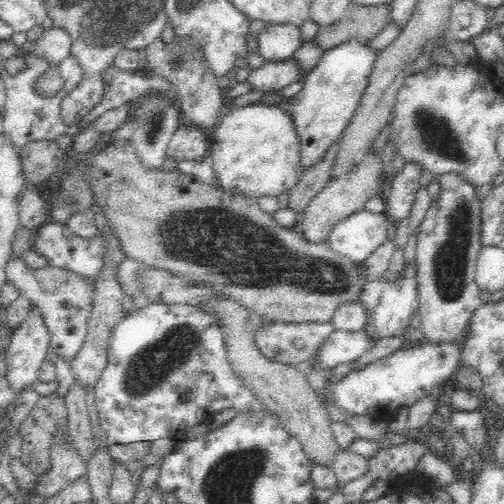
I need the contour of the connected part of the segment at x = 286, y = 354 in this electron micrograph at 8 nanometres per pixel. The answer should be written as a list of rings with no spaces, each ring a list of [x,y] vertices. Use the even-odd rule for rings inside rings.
[[[264,321],[255,330],[255,341],[271,360],[297,365],[312,361],[317,348],[334,329],[331,321]]]

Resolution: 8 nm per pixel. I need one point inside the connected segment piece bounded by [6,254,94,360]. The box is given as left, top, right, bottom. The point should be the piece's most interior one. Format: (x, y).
(64, 299)

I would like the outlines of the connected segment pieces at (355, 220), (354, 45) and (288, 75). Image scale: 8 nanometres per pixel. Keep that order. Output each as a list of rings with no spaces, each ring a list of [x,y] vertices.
[[[358,209],[332,226],[326,243],[337,254],[360,265],[388,241],[389,225],[383,213]]]
[[[352,40],[327,50],[316,66],[301,79],[302,90],[289,98],[286,111],[290,113],[298,135],[302,170],[318,164],[326,156],[328,148],[342,138],[366,88],[376,54],[375,49]]]
[[[294,60],[265,61],[260,68],[251,69],[245,82],[254,92],[276,92],[285,86],[298,82],[299,68]]]

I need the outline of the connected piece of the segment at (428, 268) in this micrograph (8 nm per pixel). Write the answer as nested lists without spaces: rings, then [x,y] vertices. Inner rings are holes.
[[[449,172],[438,175],[439,190],[431,197],[431,205],[420,223],[416,242],[416,295],[418,298],[421,331],[430,341],[453,341],[466,335],[468,324],[476,308],[482,303],[480,288],[476,284],[475,270],[478,254],[483,246],[483,194],[484,190],[474,185],[463,174]]]

